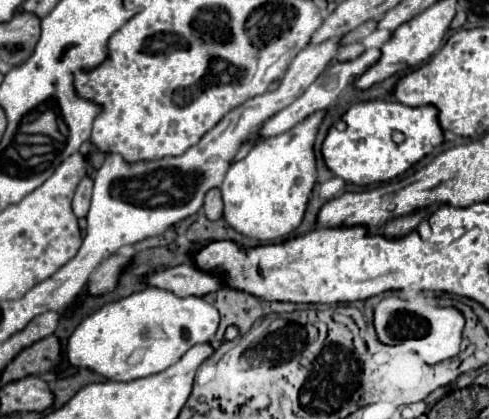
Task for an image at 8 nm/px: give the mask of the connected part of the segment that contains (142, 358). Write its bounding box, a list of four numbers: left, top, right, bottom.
[65,288,219,382]

